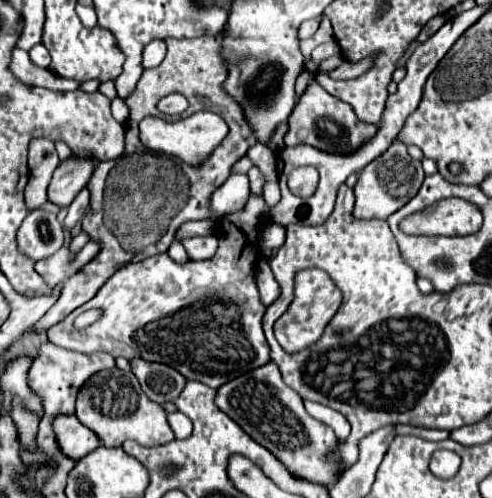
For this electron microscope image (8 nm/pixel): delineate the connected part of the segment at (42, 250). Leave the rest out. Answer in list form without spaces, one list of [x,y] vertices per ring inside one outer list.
[[[34,209],[18,229],[18,247],[34,261],[54,255],[64,243],[64,229],[54,213]]]

